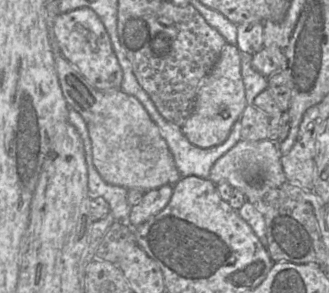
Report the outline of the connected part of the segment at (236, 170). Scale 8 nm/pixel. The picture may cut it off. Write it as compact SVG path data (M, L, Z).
M268 139L240 140L214 163L208 179L214 184L227 182L233 189L238 189L243 193L246 193L246 190L251 190L250 184L265 184L272 188L281 188L287 181L282 168L281 157L282 154L277 142Z

